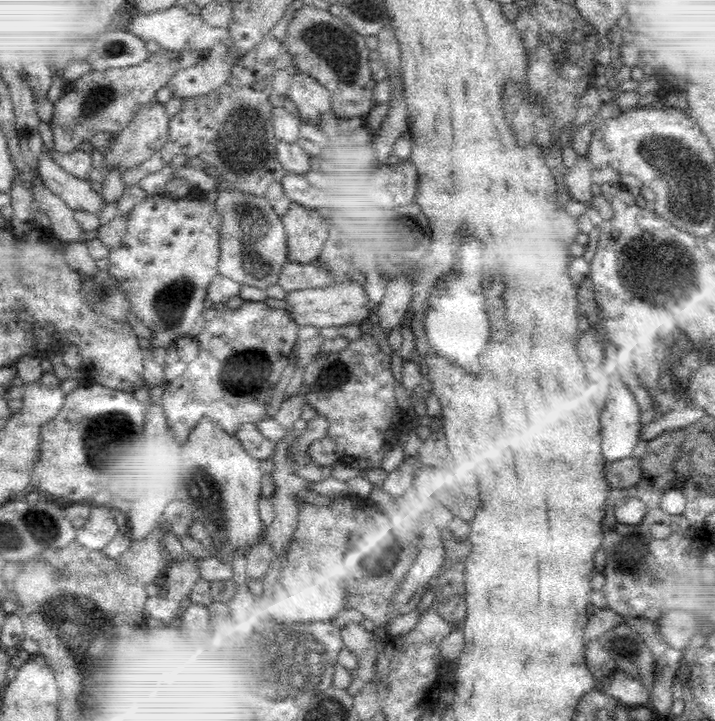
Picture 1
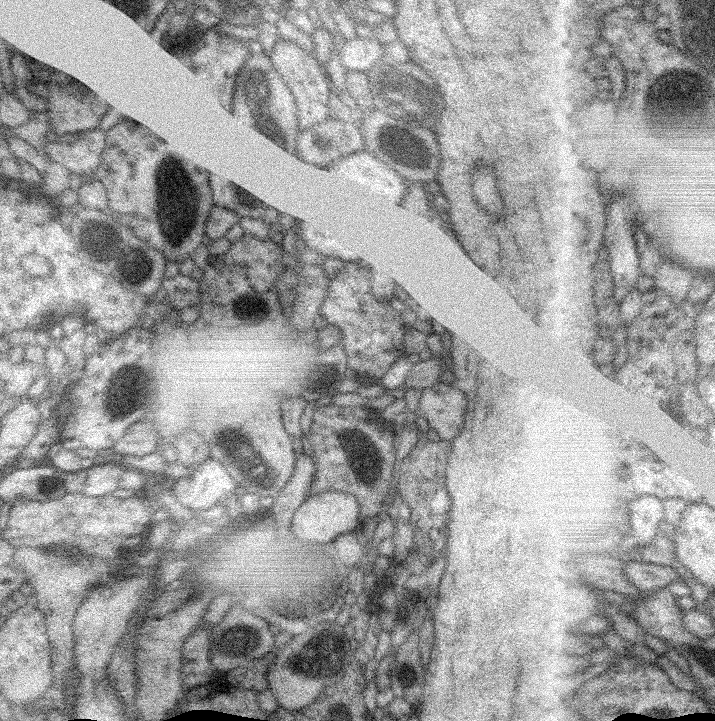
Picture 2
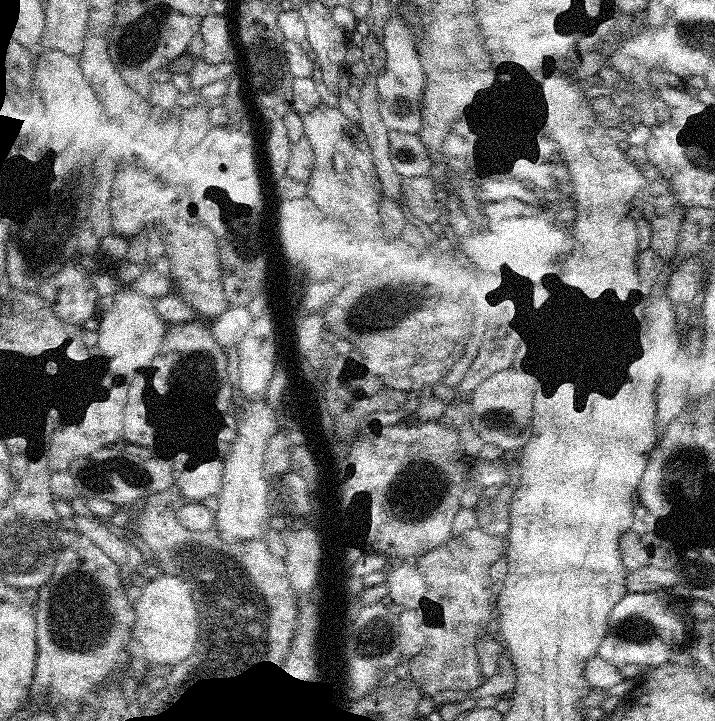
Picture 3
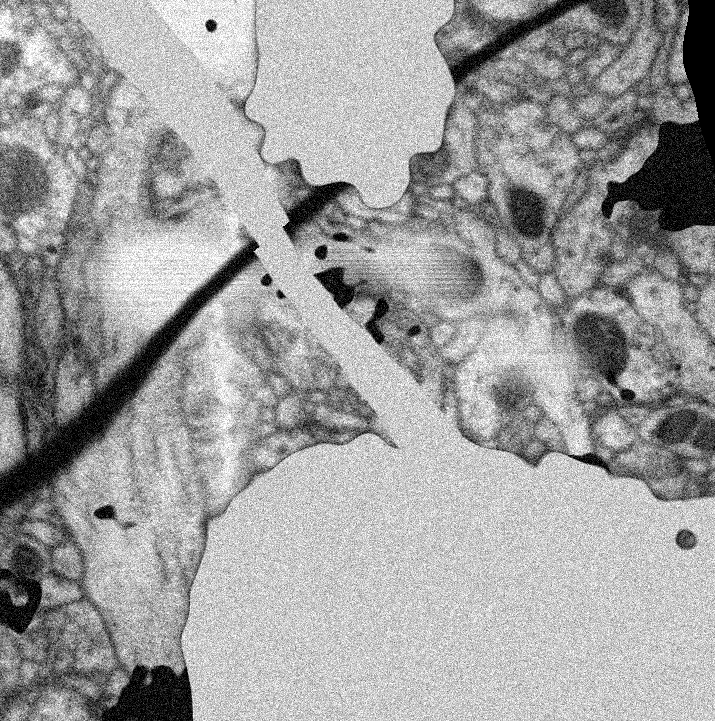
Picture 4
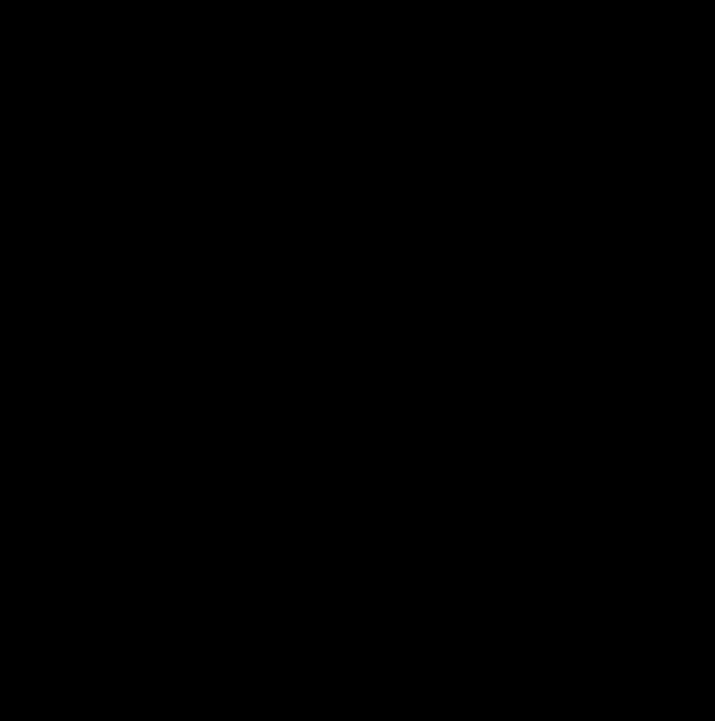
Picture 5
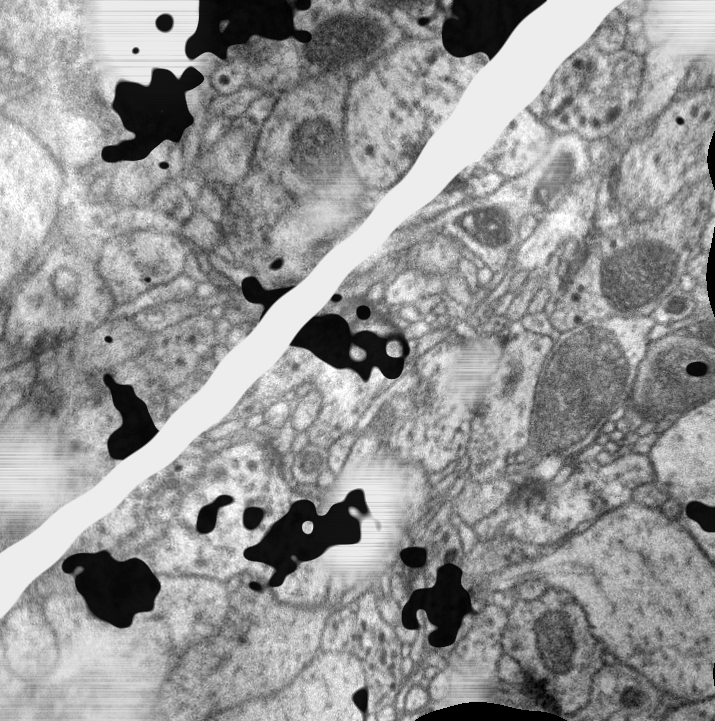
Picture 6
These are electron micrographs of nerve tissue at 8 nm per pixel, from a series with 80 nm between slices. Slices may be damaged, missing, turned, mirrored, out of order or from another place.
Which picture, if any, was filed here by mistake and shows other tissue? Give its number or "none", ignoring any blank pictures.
6

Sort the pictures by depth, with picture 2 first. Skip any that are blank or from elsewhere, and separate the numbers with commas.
2, 1, 4, 3

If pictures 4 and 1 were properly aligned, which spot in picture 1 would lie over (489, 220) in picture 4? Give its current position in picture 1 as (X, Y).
(203, 317)

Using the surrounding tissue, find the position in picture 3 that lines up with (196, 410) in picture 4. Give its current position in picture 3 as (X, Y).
(520, 433)

